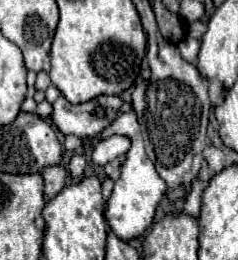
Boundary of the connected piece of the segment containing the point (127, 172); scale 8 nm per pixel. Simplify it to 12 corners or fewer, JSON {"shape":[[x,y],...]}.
{"shape":[[134,111],[102,135],[132,147],[106,203],[106,223],[122,241],[140,237],[166,195],[144,151]]}

